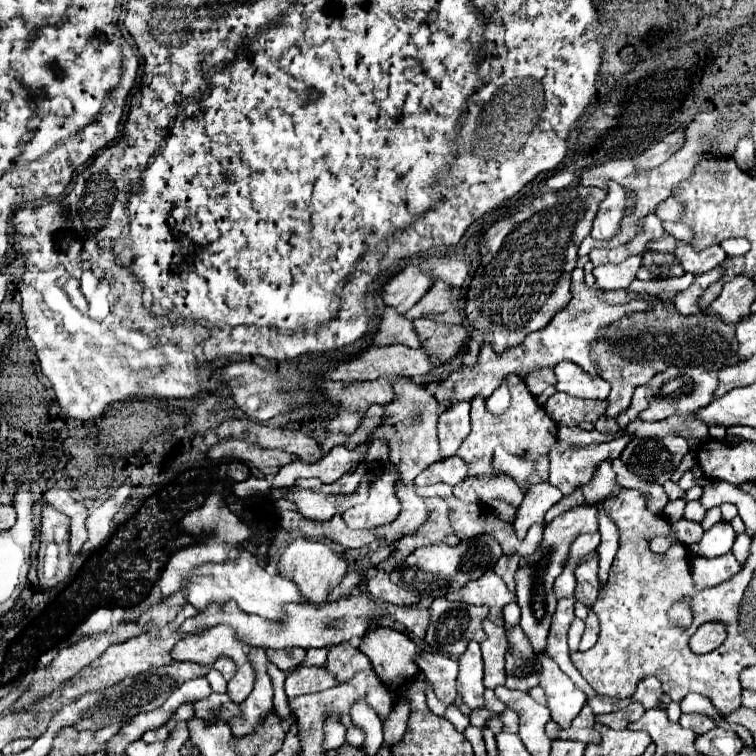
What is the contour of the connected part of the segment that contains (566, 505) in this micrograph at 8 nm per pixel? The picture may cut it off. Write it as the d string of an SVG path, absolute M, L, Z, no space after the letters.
M575 490L573 494L563 496L561 502L557 502L557 504L545 514L545 522L551 522L553 518L561 516L563 512L567 512L567 510L571 510L571 508L577 508L577 506L583 506L583 504L585 504L585 496L581 494L581 490Z

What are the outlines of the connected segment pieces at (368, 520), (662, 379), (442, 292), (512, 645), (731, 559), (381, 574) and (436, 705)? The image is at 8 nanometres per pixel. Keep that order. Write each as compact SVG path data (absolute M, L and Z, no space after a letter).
M383 474L375 482L371 482L369 498L343 512L343 520L349 528L377 528L391 524L399 512L401 504L395 494L397 474Z
M683 366L683 368L667 368L665 372L659 372L653 376L653 380L647 384L647 398L649 408L639 414L639 420L665 420L673 414L689 416L697 410L709 406L713 402L713 394L717 388L717 374L709 372L699 366Z
M435 280L433 290L429 290L429 294L425 294L425 298L417 302L413 310L405 312L405 316L409 318L431 316L441 318L443 322L449 324L461 324L465 320L463 308L465 308L465 290L451 286L443 280Z
M513 626L507 632L507 638L509 638L509 654L505 656L507 660L505 686L511 690L529 692L533 686L539 684L539 674L541 674L539 656L535 654L529 638L519 626Z
M733 554L721 556L721 558L697 558L693 560L693 580L697 588L709 588L717 586L729 578L733 578L741 570L739 562Z
M377 568L377 572L369 578L367 582L367 590L373 598L379 598L379 600L385 600L385 602L391 602L391 604L397 604L397 606L409 606L409 604L417 604L419 598L413 596L411 592L403 590L401 586L393 584L387 576L385 570Z
M429 686L429 692L427 692L427 704L429 704L429 710L437 716L443 717L447 706L443 702L439 702L439 698L431 692L431 686Z

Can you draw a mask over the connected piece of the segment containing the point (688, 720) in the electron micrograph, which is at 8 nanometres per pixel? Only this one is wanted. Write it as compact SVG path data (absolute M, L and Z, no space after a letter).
M683 714L679 724L683 728L693 730L697 736L703 734L703 732L709 732L711 728L715 728L715 722L709 716L703 716L703 714Z

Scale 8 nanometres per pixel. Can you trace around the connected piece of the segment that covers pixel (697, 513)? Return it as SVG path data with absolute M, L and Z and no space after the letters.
M687 502L683 518L685 520L693 520L693 522L701 522L705 518L705 514L707 514L707 510L699 502Z

